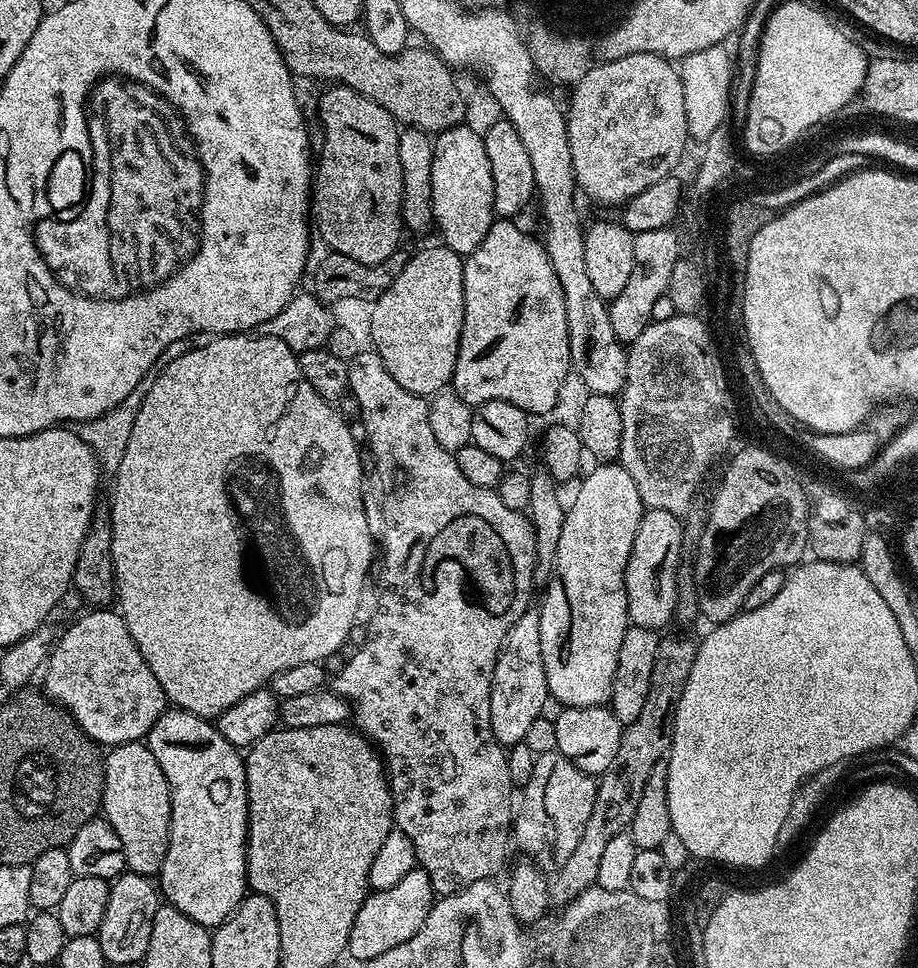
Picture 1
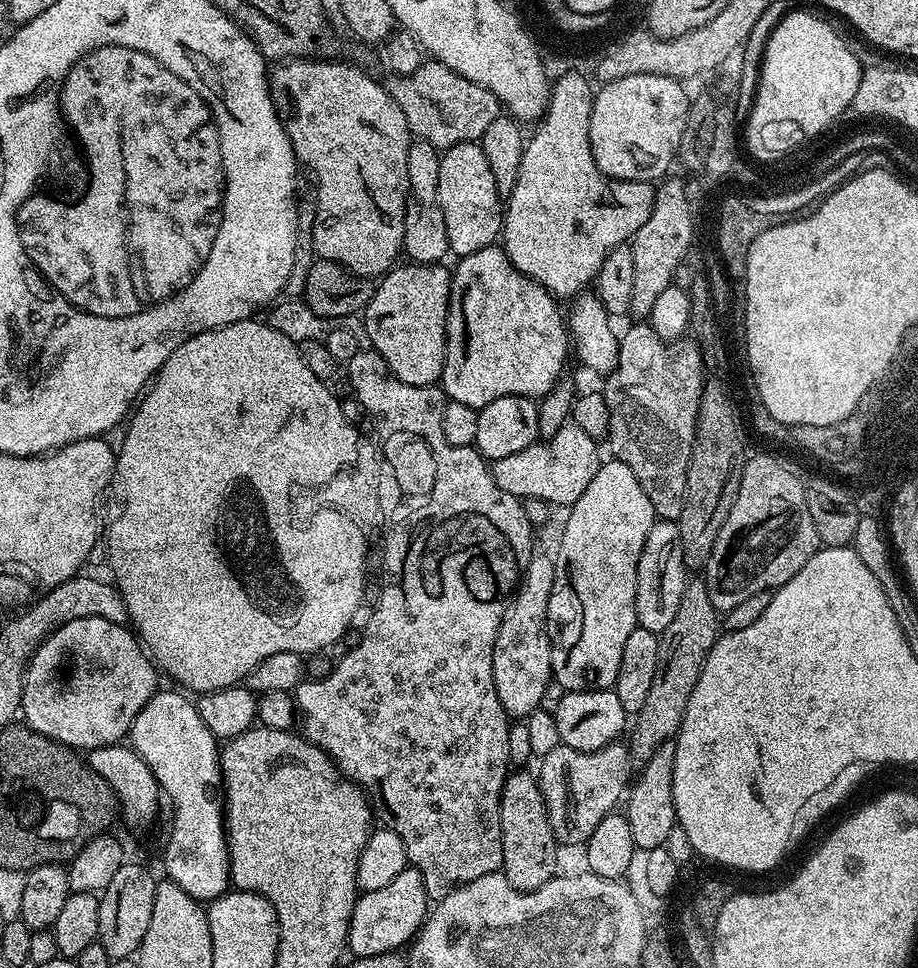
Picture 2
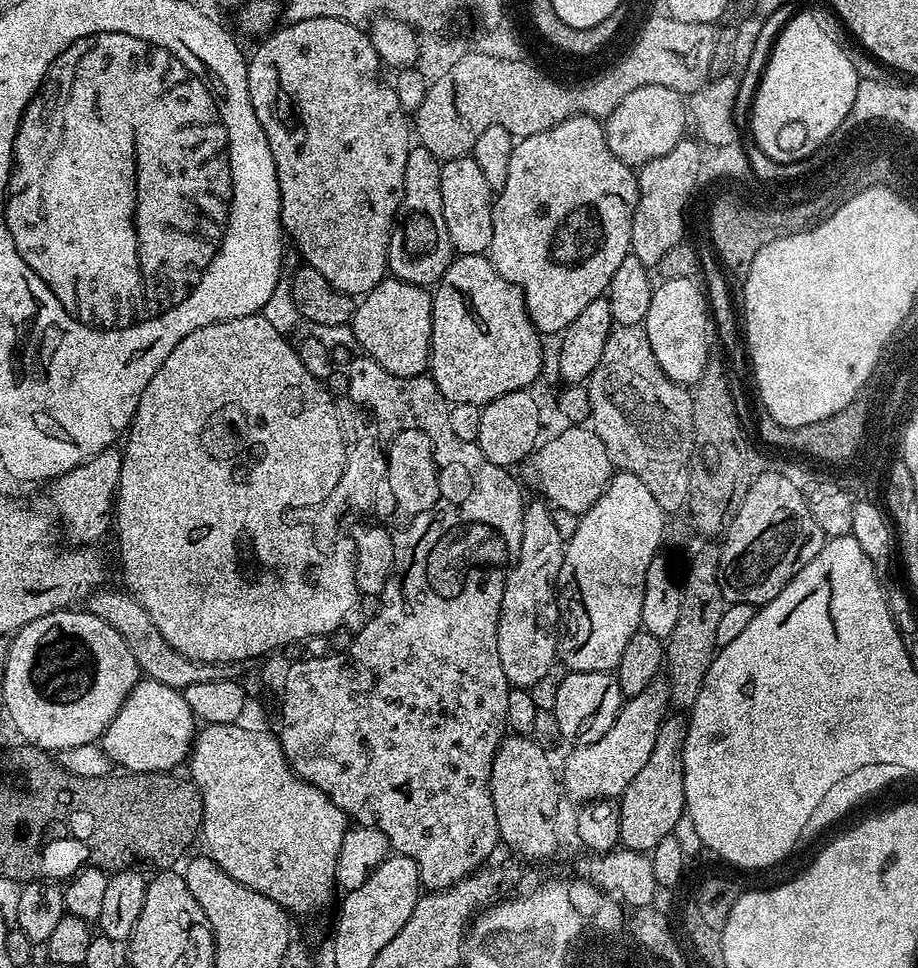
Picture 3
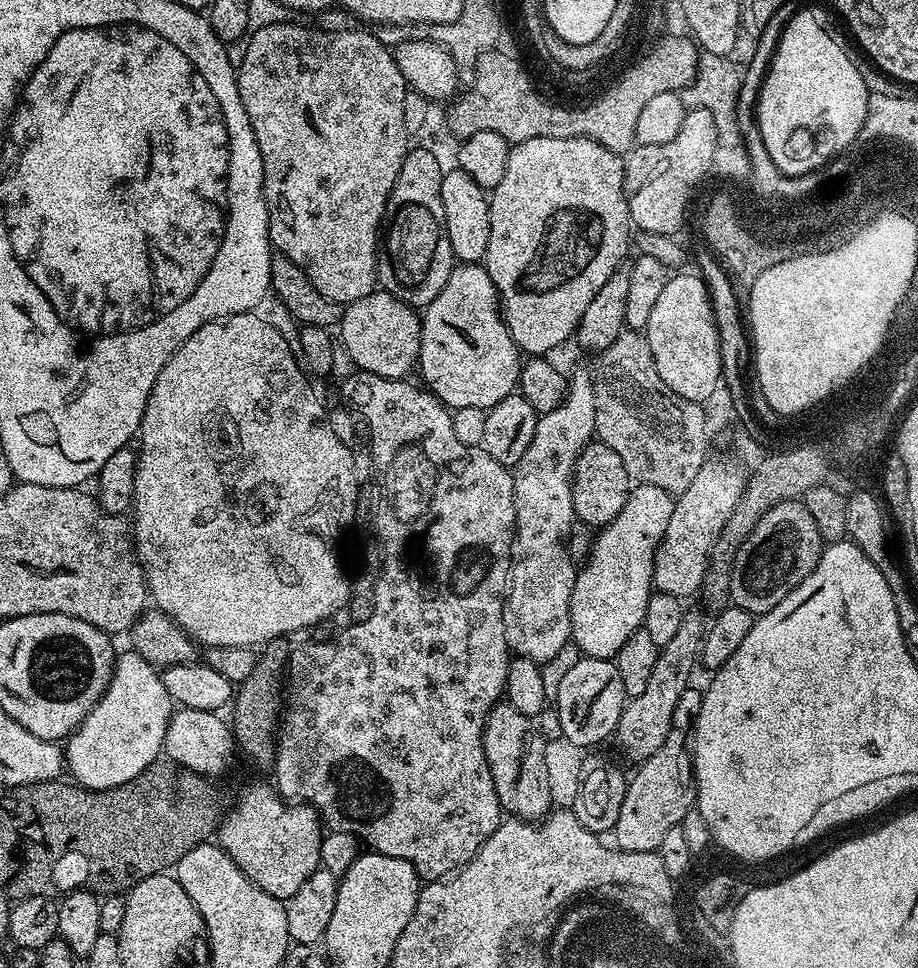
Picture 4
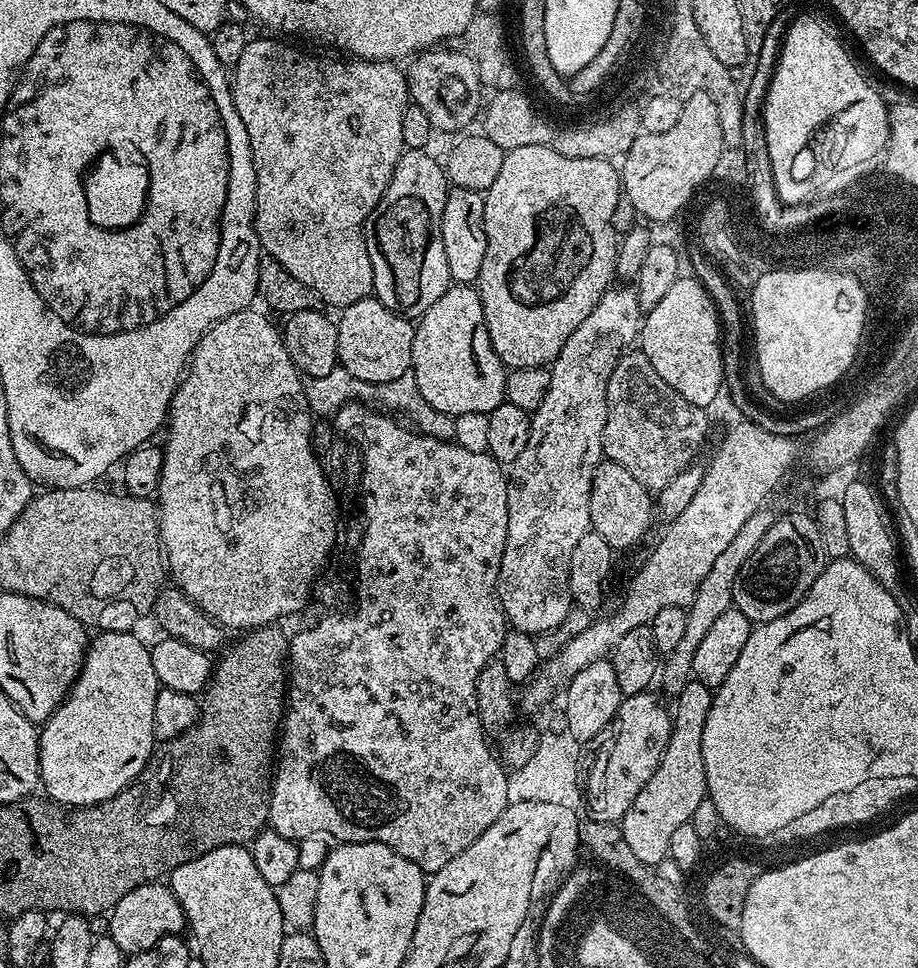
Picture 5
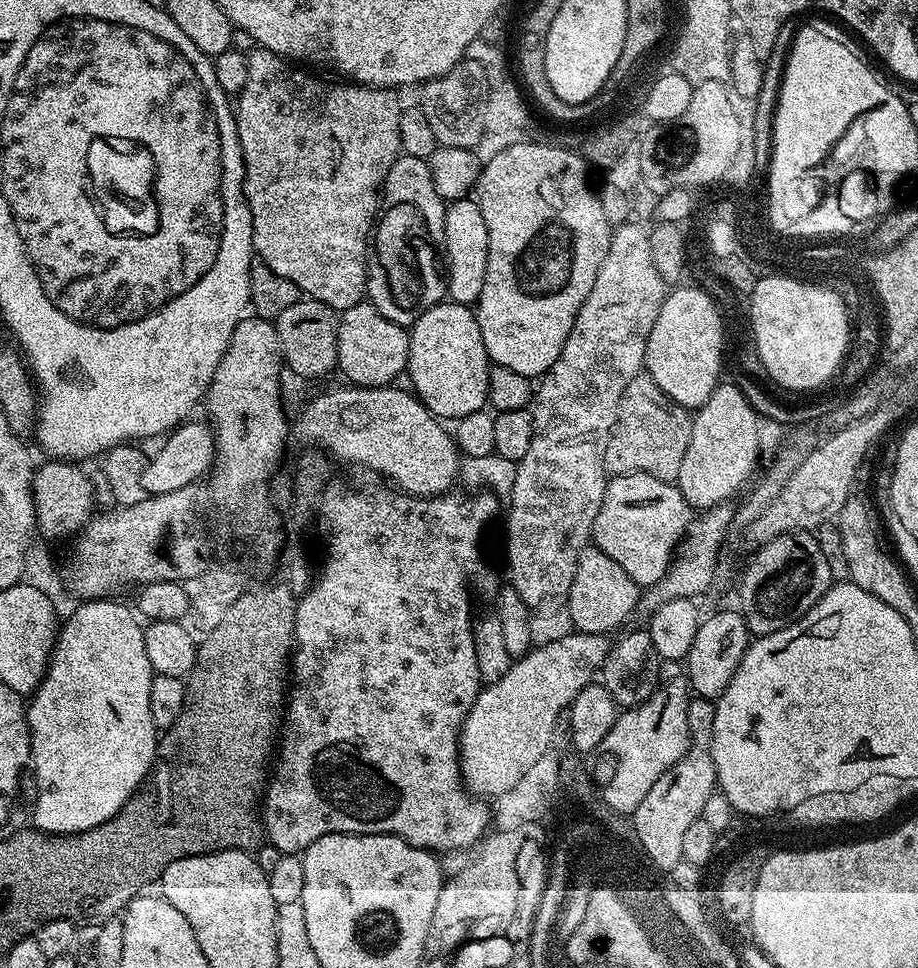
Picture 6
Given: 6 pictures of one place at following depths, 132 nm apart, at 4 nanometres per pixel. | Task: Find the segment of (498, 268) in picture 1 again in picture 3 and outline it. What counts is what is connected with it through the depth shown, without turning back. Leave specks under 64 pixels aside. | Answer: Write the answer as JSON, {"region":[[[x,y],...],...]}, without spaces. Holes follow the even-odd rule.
{"region":[[[457,255],[432,292],[432,354],[430,375],[449,405],[479,404],[502,398],[502,394],[531,389],[544,364],[541,333],[528,316],[524,293],[492,265],[487,255]]]}

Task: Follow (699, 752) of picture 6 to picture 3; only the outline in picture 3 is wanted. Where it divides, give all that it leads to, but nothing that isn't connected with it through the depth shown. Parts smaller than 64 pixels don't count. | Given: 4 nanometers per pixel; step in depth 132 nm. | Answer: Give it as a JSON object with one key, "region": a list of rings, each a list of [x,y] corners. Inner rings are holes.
{"region":[[[669,714],[660,724],[654,742],[654,750],[650,750],[650,758],[646,766],[638,770],[638,775],[626,786],[624,793],[618,798],[620,806],[620,844],[634,852],[651,853],[662,838],[672,835],[678,818],[686,815],[684,806],[684,747],[688,733],[688,716]]]}

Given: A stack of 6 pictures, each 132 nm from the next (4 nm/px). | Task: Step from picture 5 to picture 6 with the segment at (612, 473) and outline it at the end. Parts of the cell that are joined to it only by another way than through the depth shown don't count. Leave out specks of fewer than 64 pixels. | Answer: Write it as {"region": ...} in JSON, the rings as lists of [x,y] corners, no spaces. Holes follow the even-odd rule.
{"region":[[[641,472],[616,474],[609,479],[602,506],[598,510],[598,518],[594,518],[591,543],[610,558],[614,558],[614,562],[618,562],[618,566],[622,566],[622,570],[626,570],[626,574],[630,574],[630,578],[634,578],[636,584],[651,586],[659,582],[668,571],[672,557],[676,555],[680,541],[687,536],[693,519],[694,509],[686,502],[675,483],[659,480]]]}

